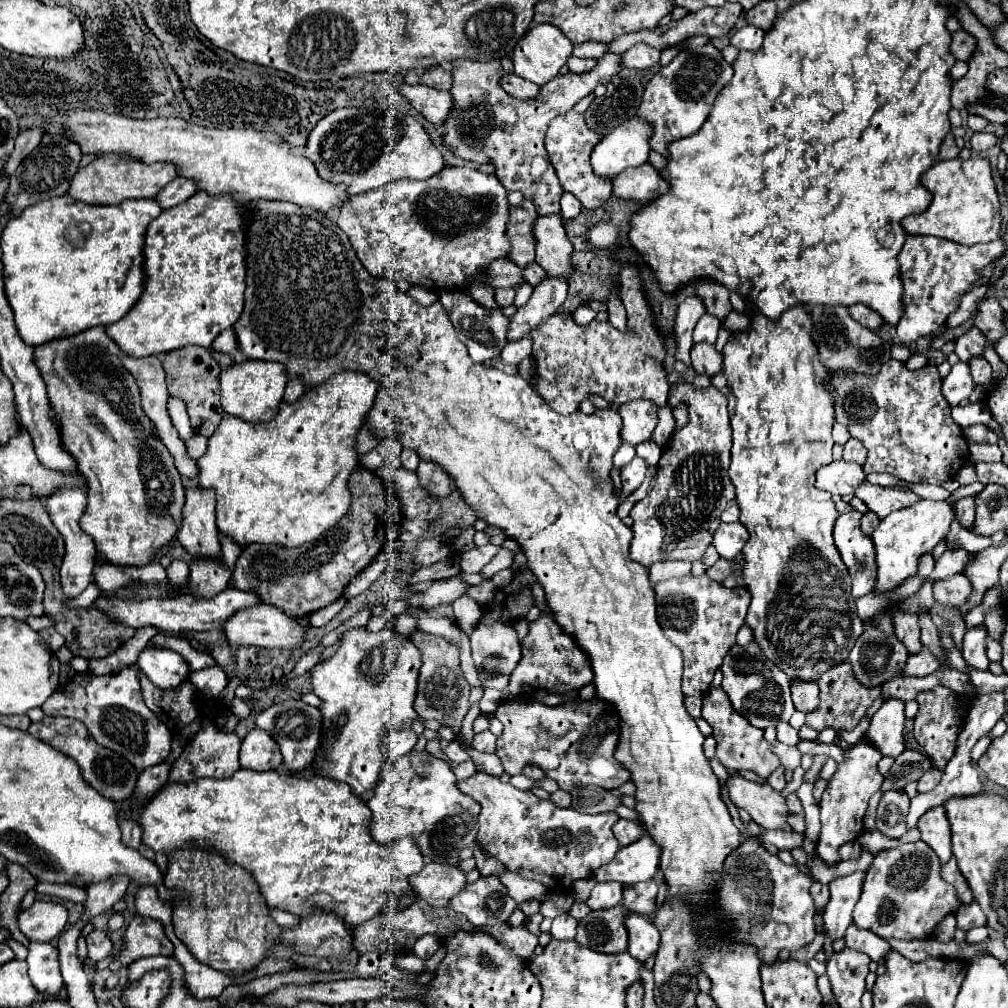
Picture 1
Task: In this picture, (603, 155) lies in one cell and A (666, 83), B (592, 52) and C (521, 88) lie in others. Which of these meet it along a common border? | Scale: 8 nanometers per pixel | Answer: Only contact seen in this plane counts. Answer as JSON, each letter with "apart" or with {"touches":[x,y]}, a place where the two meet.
{"A":{"touches":[649,127]},"B":"apart","C":"apart"}

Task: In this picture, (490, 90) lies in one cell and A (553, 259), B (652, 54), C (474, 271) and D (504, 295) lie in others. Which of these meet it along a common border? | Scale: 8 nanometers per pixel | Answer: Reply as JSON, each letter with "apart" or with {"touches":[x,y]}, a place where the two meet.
{"A":{"touches":[549,214]},"B":{"touches":[621,62]},"C":{"touches":[501,182]},"D":"apart"}

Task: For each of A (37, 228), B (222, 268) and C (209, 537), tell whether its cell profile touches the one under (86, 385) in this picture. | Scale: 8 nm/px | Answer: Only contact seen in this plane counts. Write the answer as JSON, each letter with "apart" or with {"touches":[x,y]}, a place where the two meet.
{"A":{"touches":[70,335]},"B":{"touches":[113,341]},"C":{"touches":[181,513]}}

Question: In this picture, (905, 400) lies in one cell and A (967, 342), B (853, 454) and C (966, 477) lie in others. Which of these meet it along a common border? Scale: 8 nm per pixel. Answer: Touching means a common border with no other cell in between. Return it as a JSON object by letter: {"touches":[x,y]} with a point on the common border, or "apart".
{"A":"apart","B":{"touches":[864,448]},"C":{"touches":[961,468]}}

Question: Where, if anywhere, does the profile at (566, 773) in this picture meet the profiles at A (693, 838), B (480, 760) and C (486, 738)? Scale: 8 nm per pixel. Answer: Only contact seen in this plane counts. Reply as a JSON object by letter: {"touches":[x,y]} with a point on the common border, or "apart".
{"A":{"touches":[619,735]},"B":{"touches":[500,761]},"C":{"touches":[496,745]}}

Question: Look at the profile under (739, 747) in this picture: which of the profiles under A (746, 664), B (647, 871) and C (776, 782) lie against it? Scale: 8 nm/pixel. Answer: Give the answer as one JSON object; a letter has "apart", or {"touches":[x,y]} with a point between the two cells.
{"A":{"touches":[739,713]},"B":"apart","C":{"touches":[773,770]}}

